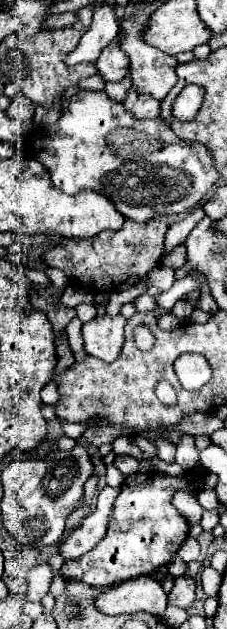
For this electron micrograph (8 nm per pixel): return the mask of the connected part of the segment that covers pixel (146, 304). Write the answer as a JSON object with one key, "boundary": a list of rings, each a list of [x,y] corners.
{"boundary":[[[148,293],[139,296],[137,299],[135,299],[134,303],[137,312],[157,311],[161,314],[166,313],[164,310],[157,306],[155,298]]]}

